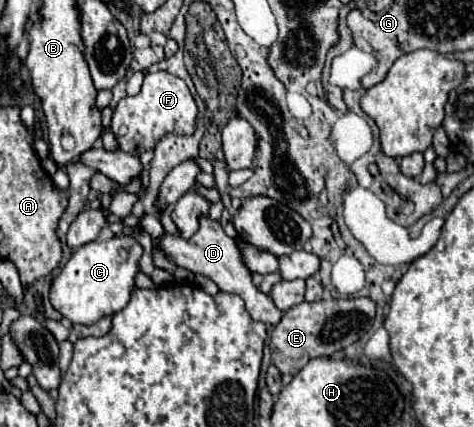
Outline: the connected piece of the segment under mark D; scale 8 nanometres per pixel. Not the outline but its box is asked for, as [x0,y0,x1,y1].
[158,216,282,322]

